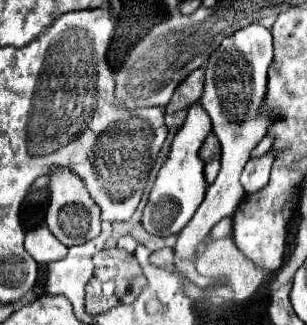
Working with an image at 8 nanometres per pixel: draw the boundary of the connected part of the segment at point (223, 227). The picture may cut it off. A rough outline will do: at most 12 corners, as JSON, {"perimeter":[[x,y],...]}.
{"perimeter":[[229,218],[217,222],[211,238],[225,238],[231,230]]}

